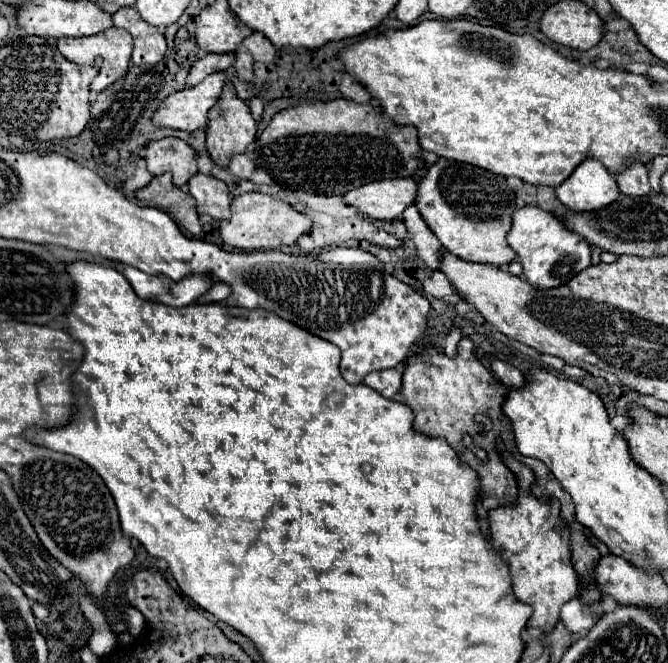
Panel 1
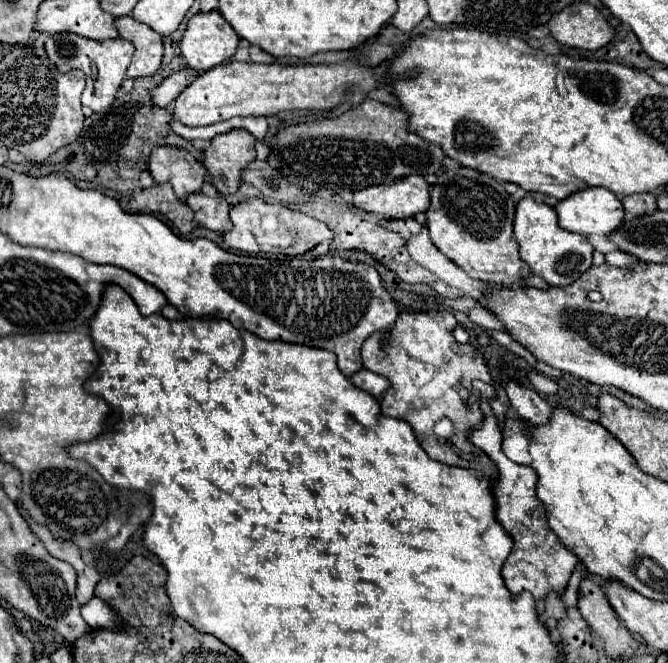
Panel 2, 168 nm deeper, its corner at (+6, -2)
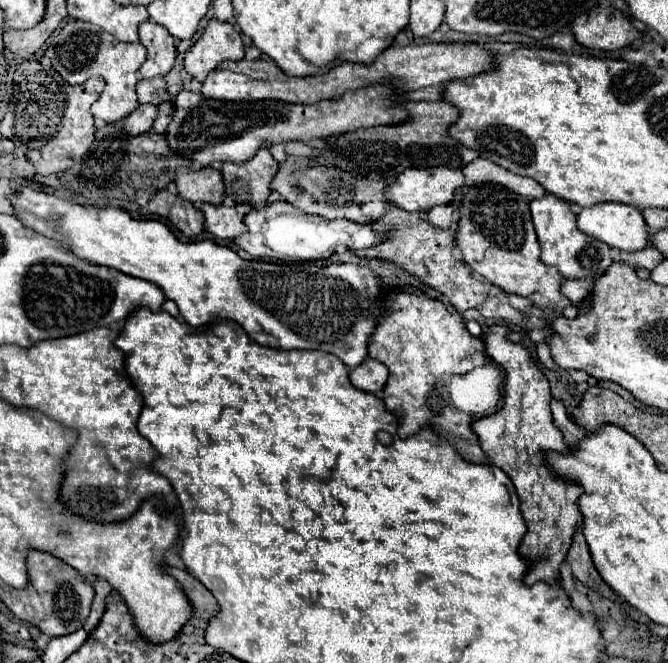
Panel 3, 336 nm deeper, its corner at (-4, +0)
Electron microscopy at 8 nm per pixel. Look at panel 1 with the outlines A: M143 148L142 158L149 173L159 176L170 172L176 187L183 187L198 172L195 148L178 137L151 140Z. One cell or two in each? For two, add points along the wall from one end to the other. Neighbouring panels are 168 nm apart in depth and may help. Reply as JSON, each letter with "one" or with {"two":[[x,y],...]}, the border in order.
{"A":"one"}

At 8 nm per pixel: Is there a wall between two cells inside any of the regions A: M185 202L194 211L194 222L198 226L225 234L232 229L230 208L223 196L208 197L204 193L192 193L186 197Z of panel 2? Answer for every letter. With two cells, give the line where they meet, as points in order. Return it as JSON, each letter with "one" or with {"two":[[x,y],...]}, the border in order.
{"A":"one"}

